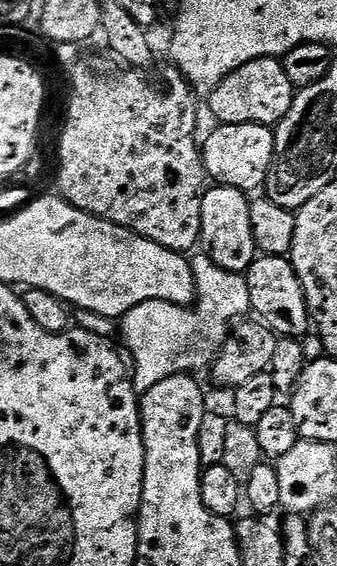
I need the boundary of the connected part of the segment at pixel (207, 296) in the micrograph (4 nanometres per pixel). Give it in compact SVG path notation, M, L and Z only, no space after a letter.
M203 252L195 257L191 259L198 295L194 308L174 305L170 301L146 301L125 314L119 323L124 342L128 345L133 386L138 392L154 388L158 380L166 380L171 374L187 374L197 372L203 366L211 367L230 338L228 325L252 310L248 279L244 274L218 268L218 264L210 261Z

